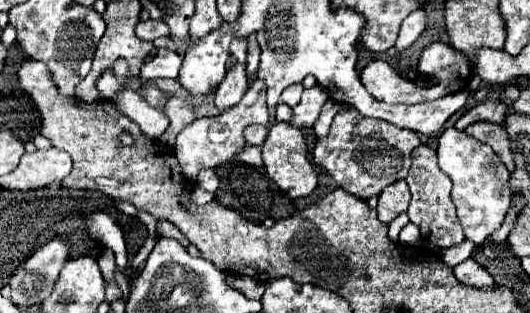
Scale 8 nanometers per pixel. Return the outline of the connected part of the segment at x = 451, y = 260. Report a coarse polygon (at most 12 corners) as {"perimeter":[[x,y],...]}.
{"perimeter":[[464,240],[458,246],[440,250],[438,256],[446,266],[470,258],[476,244]]}

